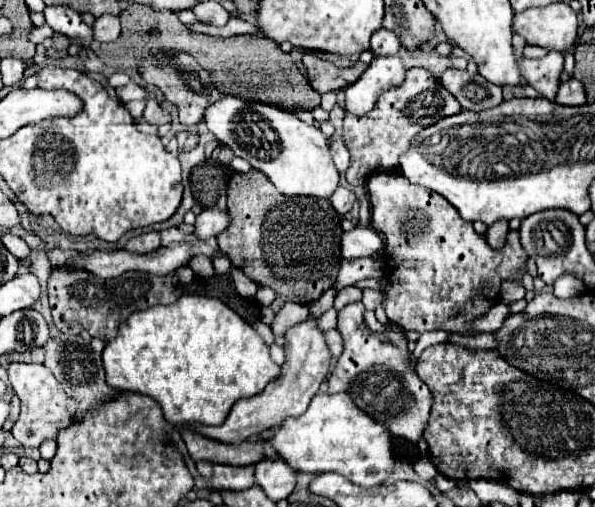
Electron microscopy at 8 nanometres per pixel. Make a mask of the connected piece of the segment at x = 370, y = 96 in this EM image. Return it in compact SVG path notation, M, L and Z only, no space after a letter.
M395 54L393 58L373 58L365 74L345 88L345 112L363 116L369 114L377 102L377 98L403 82L405 68L401 58Z

